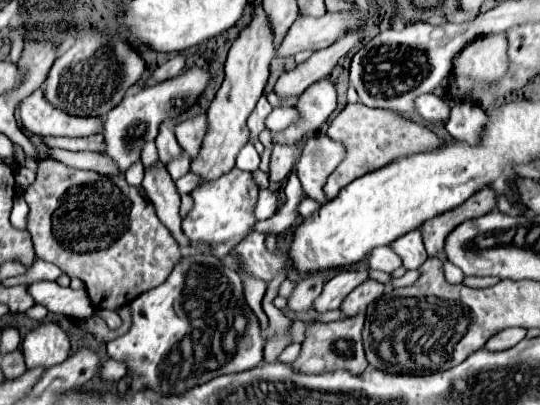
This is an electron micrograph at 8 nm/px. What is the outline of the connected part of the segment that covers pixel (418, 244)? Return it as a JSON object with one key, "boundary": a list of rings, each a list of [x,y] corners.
{"boundary":[[[413,229],[413,233],[405,233],[397,237],[397,241],[393,241],[389,247],[401,257],[405,269],[419,269],[421,263],[425,263],[425,259],[429,257],[423,247],[421,231],[417,229]]]}

